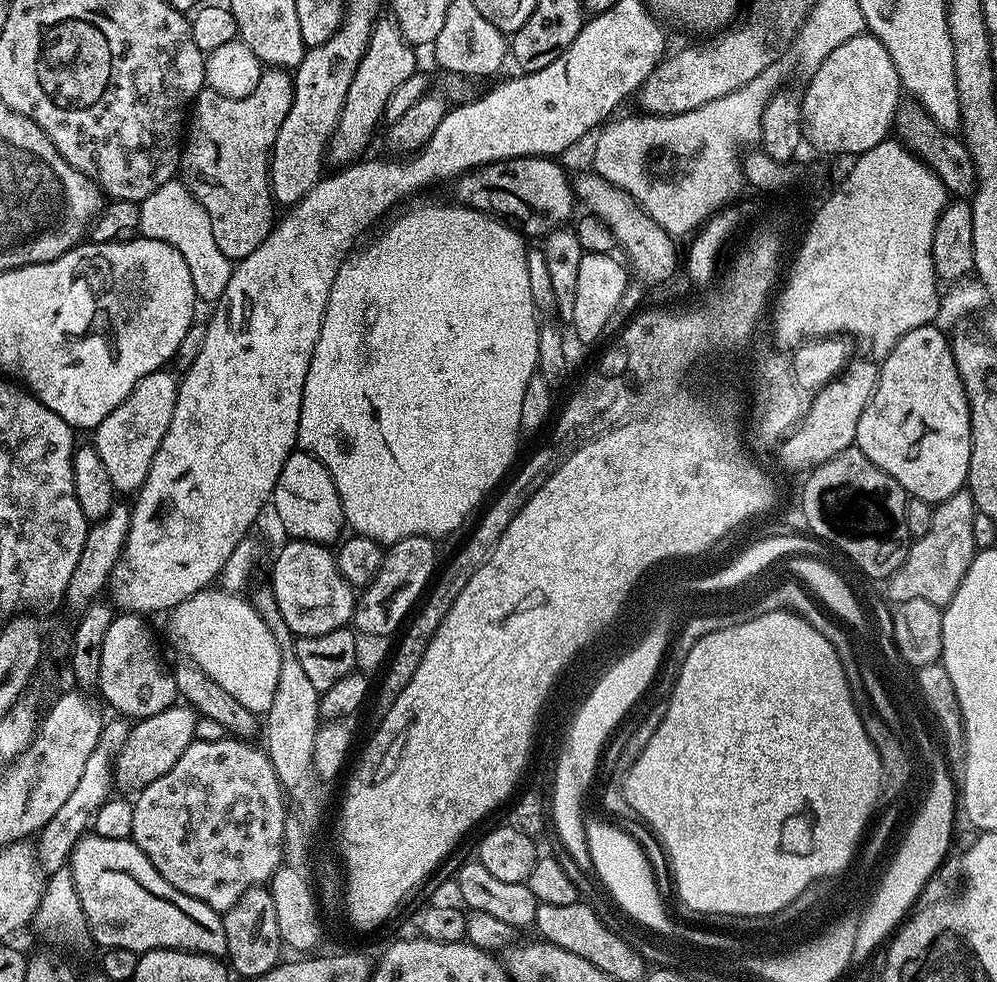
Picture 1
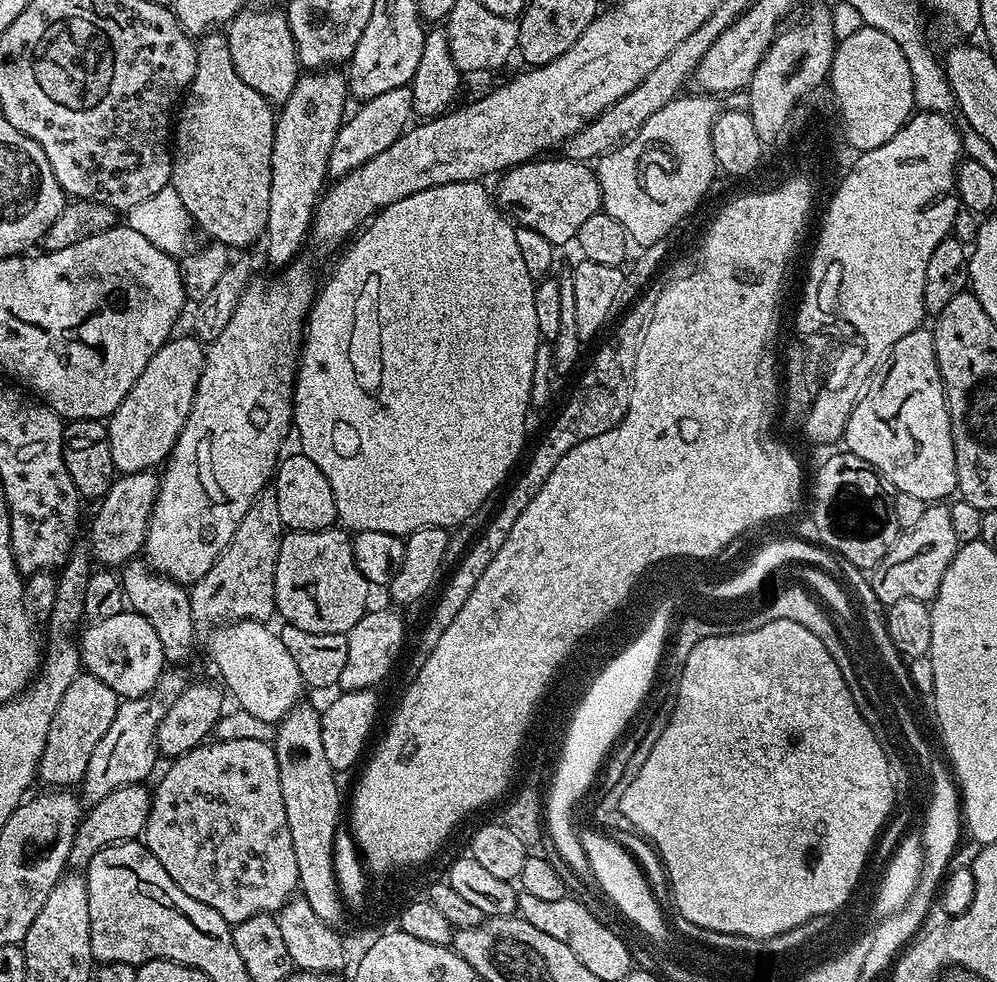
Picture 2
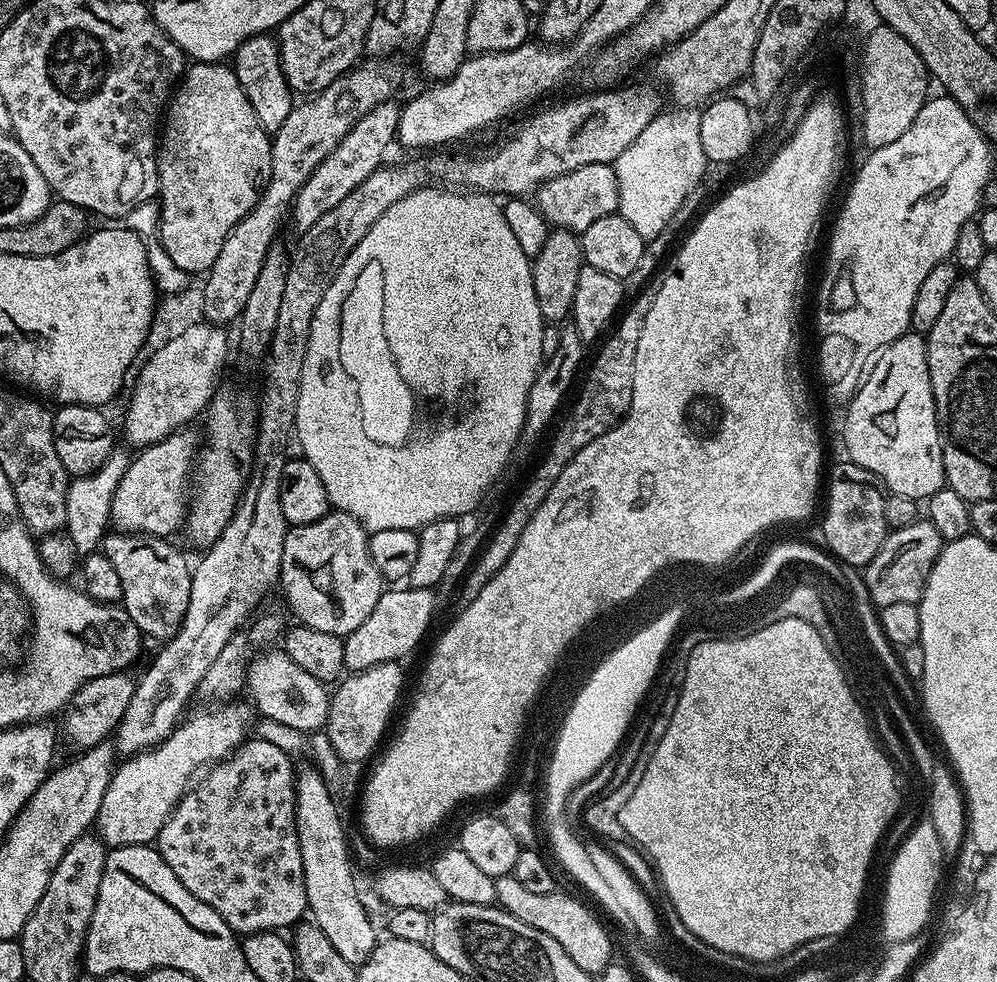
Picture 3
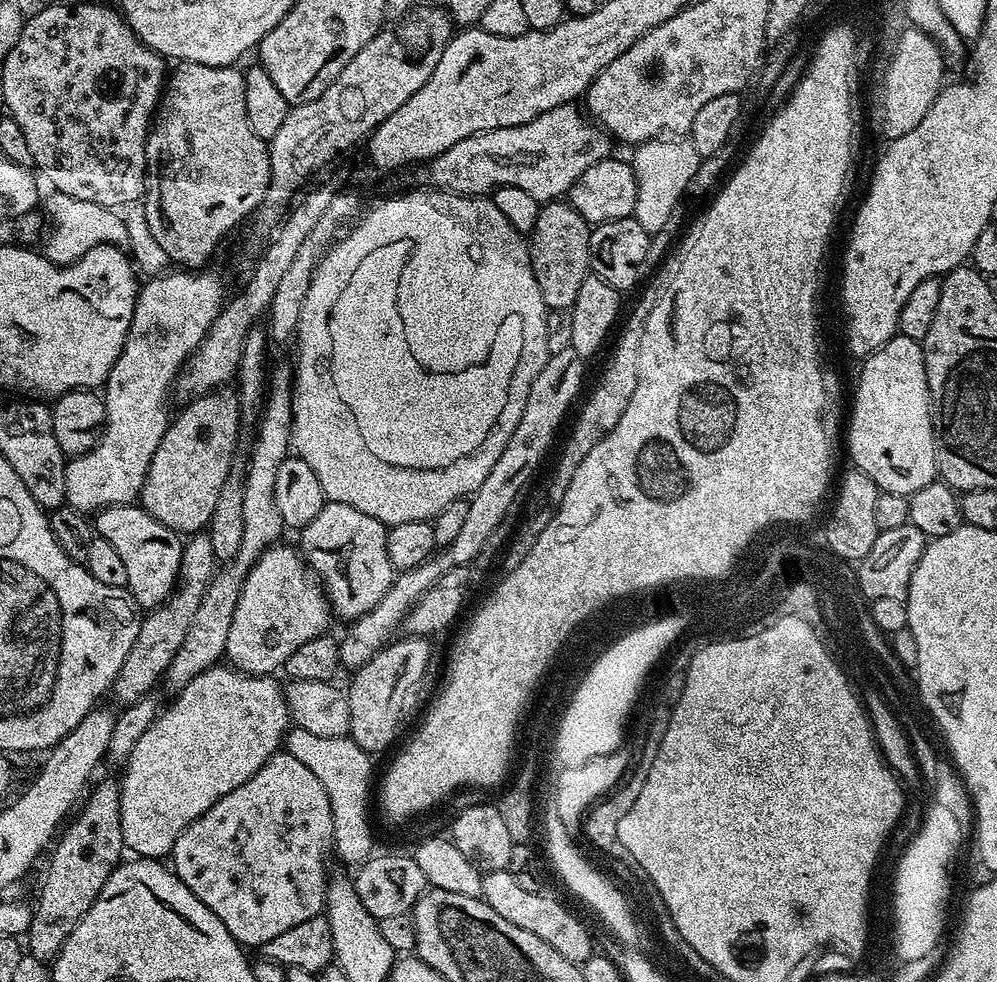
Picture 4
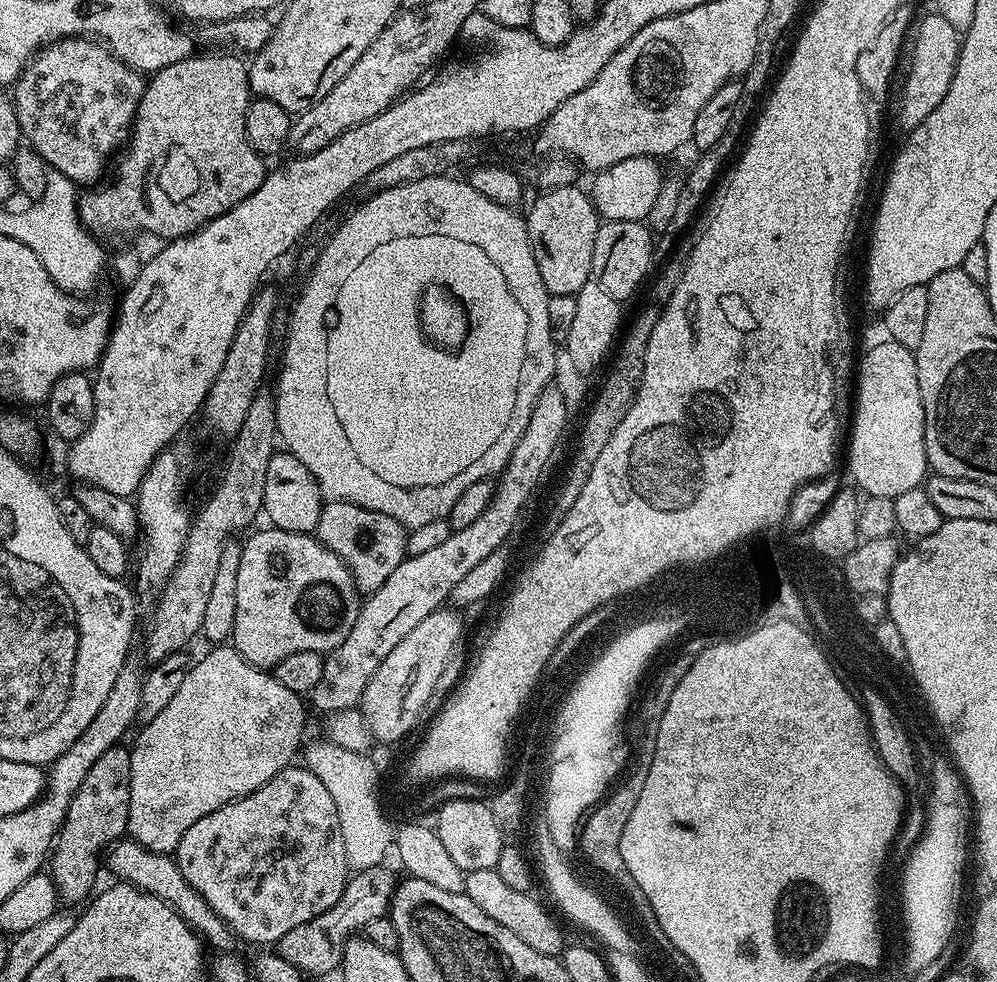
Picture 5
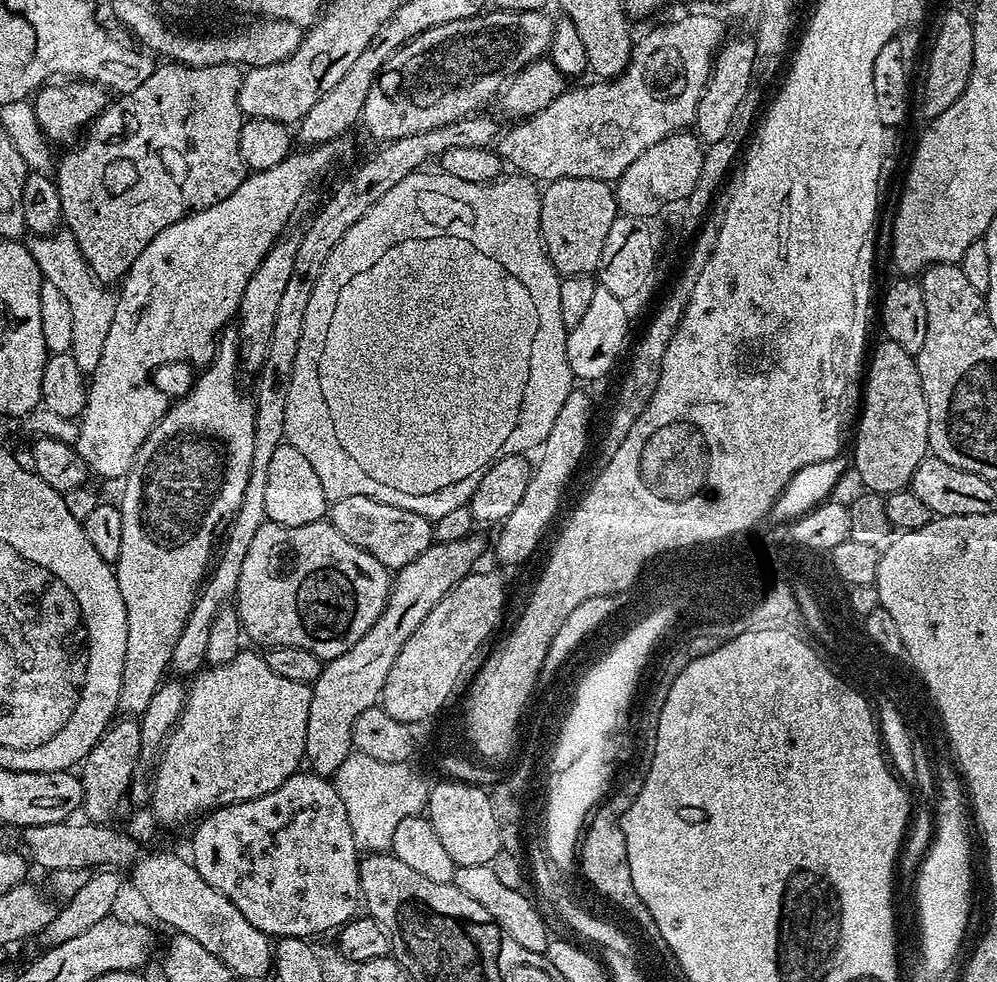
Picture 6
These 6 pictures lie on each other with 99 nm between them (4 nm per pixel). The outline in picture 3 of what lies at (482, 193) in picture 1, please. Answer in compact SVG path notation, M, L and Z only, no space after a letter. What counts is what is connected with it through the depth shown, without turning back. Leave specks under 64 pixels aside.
M610 164L578 166L570 174L550 178L534 193L534 203L552 228L564 228L567 232L582 233L590 222L613 215L618 209L618 178Z

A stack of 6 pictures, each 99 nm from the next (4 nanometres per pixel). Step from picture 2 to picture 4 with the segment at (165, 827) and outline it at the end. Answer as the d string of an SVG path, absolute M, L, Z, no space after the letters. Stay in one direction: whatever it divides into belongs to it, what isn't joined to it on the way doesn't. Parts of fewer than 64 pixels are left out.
M281 750L275 752L256 774L246 782L242 782L234 790L230 790L222 798L218 798L218 802L214 802L214 806L210 806L210 810L206 810L206 814L202 814L194 823L186 826L186 830L182 830L182 834L176 839L172 847L170 864L181 882L201 902L210 906L210 910L214 910L214 914L218 914L218 918L222 918L222 926L226 926L226 930L230 930L233 938L241 946L247 946L249 949L252 947L253 950L256 950L262 944L268 943L272 938L277 937L278 934L285 933L290 927L297 926L300 922L306 922L307 919L319 916L325 911L324 896L328 892L330 876L329 873L324 873L324 863L328 860L328 852L330 856L332 851L330 798L326 794L326 790L322 790L322 782L318 782L318 778L314 778L313 772L307 766L302 766L302 762L298 762L298 758L294 758L287 750Z

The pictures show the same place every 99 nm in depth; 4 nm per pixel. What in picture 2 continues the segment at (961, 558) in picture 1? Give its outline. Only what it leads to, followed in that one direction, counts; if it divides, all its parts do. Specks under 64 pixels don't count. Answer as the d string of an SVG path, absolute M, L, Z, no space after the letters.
M944 502L929 503L918 526L909 528L900 535L891 550L885 554L884 561L875 569L876 577L872 576L870 580L873 594L884 606L902 598L914 598L925 602L935 600L942 580L948 573L948 567L960 547L961 542L954 532L951 507Z

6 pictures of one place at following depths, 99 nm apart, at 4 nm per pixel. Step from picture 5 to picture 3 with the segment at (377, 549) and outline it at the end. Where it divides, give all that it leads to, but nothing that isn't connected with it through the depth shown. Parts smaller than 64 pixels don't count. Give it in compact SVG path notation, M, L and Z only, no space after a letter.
M329 510L325 516L318 518L318 522L289 527L282 546L278 588L284 591L289 610L300 619L297 621L303 627L343 638L358 630L358 626L370 618L370 610L374 610L382 591L382 577L368 556L369 535L368 529L363 528L353 516L335 510Z

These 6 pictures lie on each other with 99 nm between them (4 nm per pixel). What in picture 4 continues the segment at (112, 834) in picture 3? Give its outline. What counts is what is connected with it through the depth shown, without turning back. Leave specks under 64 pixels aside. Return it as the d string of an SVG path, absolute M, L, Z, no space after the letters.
M213 666L202 670L202 674L198 674L186 687L179 689L175 696L176 701L169 708L167 705L157 715L156 721L148 727L146 734L142 734L142 738L138 738L138 742L134 742L134 750L122 768L124 777L119 777L118 780L120 785L120 822L124 847L129 853L146 860L163 861L165 858L171 857L174 842L180 837L182 830L186 830L186 826L190 826L199 816L206 814L206 810L210 810L210 806L214 806L214 802L218 802L218 798L222 798L230 790L234 790L242 782L246 782L256 774L275 752L281 751L284 737L290 727L288 707L284 701L281 685L279 683L276 685L268 676L245 676L243 672L238 672L231 666Z

